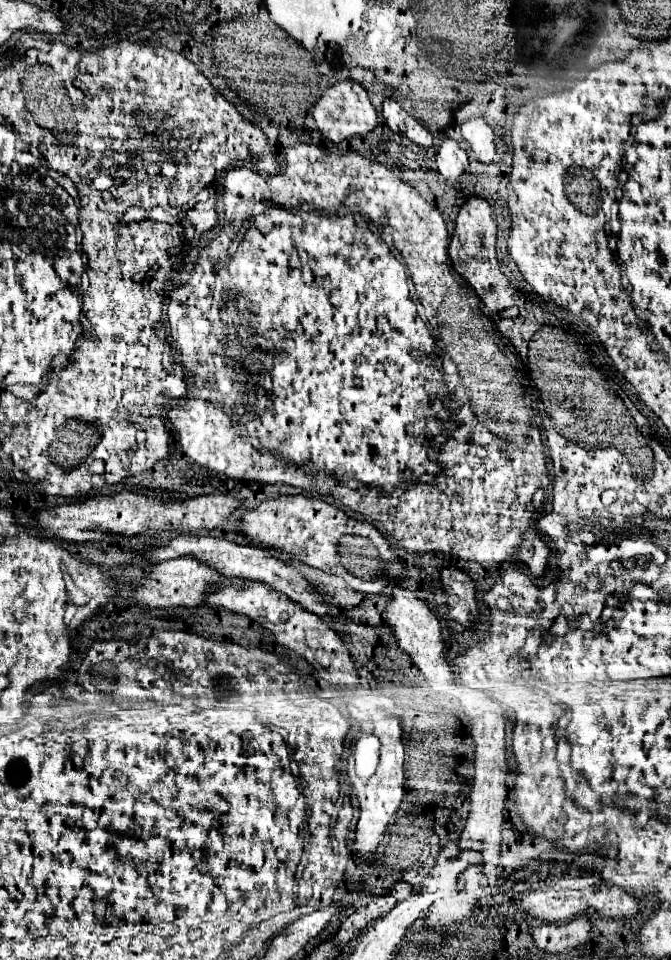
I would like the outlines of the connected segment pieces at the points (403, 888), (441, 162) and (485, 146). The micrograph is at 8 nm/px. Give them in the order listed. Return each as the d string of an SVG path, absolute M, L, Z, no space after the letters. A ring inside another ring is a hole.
M398 880L396 884L394 884L394 888L388 892L390 896L390 900L392 900L392 904L394 902L400 902L400 900L406 900L408 896L410 896L410 892L412 892L412 886L408 884L408 882L404 882L404 880Z
M446 140L436 152L436 168L448 182L454 182L468 168L466 150L456 140Z
M470 118L462 124L462 138L470 144L470 150L474 156L488 164L494 160L496 144L494 144L494 134L492 128L486 124L484 118Z

